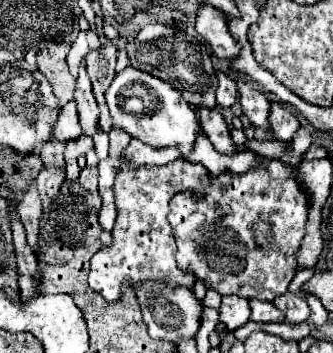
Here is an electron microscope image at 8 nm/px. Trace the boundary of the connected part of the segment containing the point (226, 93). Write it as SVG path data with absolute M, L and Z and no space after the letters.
M218 72L218 90L216 90L216 100L218 106L222 108L230 108L236 102L238 96L238 88L236 88L236 80L230 78L224 72Z

